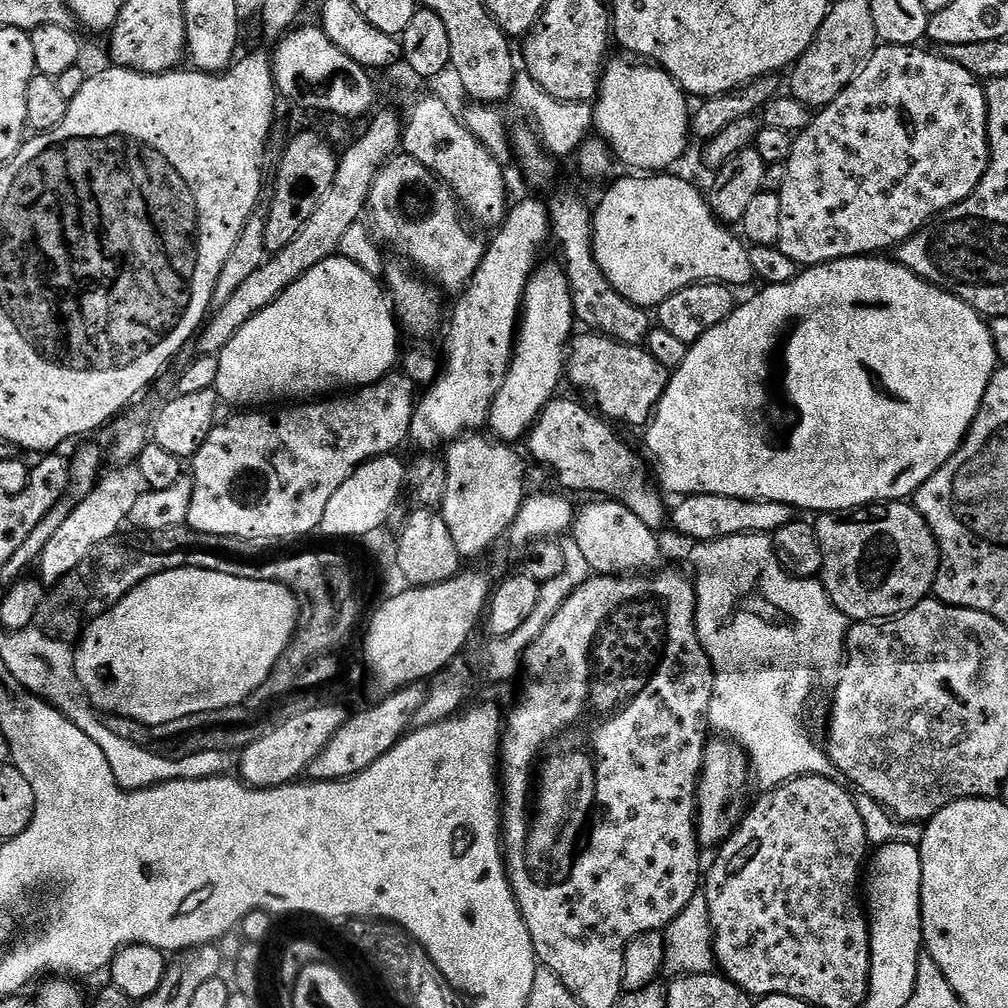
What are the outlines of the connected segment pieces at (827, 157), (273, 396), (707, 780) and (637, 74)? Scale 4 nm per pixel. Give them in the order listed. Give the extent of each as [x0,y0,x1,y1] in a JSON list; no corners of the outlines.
[[778,44,988,266],[216,254,402,410],[696,738,750,849],[594,58,690,174]]

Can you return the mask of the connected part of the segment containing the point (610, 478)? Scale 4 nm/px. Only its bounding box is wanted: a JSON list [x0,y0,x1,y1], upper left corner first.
[526,398,670,530]

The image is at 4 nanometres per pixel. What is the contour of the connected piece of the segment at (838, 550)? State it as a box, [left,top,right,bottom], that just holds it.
[814,500,940,622]

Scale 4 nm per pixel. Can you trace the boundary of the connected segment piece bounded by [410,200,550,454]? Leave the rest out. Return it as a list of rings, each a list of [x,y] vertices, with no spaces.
[[[524,200],[521,204],[513,203],[509,207],[504,223],[495,229],[496,237],[487,241],[484,257],[472,281],[459,293],[456,309],[452,312],[452,325],[448,328],[448,349],[442,352],[442,367],[435,380],[427,385],[428,392],[419,397],[412,415],[411,443],[420,447],[424,454],[432,454],[436,447],[447,446],[461,436],[480,430],[488,423],[494,398],[506,378],[512,365],[512,349],[516,347],[516,333],[520,319],[520,306],[524,302],[524,291],[528,279],[538,267],[540,251],[544,243],[550,240],[550,217],[548,204],[540,200]]]

